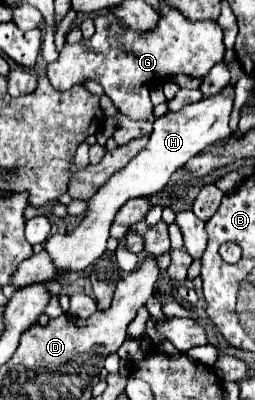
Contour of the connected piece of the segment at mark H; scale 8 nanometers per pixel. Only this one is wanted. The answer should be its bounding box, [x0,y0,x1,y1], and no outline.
[45,95,233,273]

